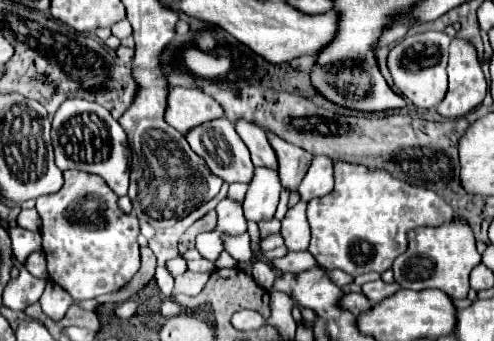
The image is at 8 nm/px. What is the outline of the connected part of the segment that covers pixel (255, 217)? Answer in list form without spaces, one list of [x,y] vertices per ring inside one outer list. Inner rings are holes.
[[[255,167],[253,179],[243,199],[245,217],[255,223],[261,219],[271,219],[279,203],[279,193],[281,193],[279,173],[269,167]]]

